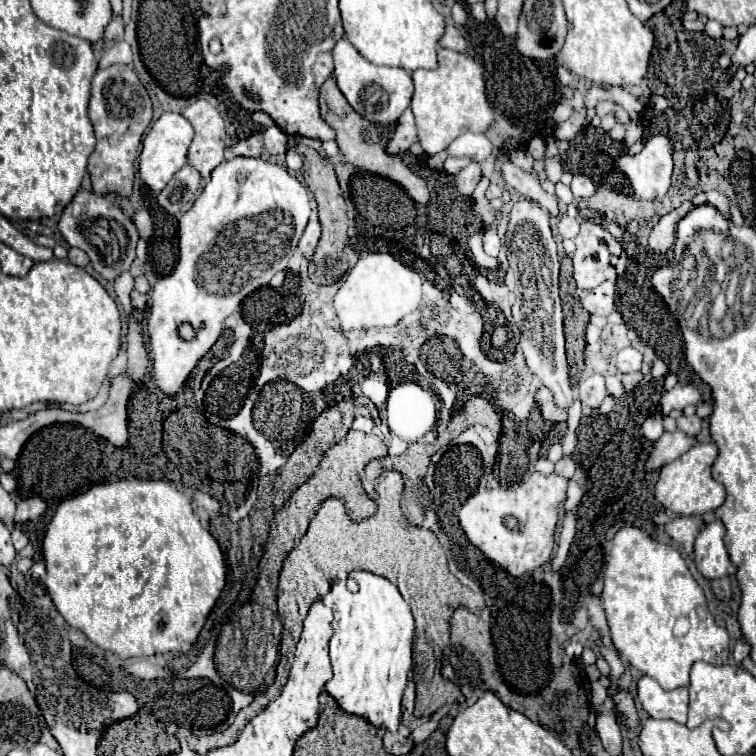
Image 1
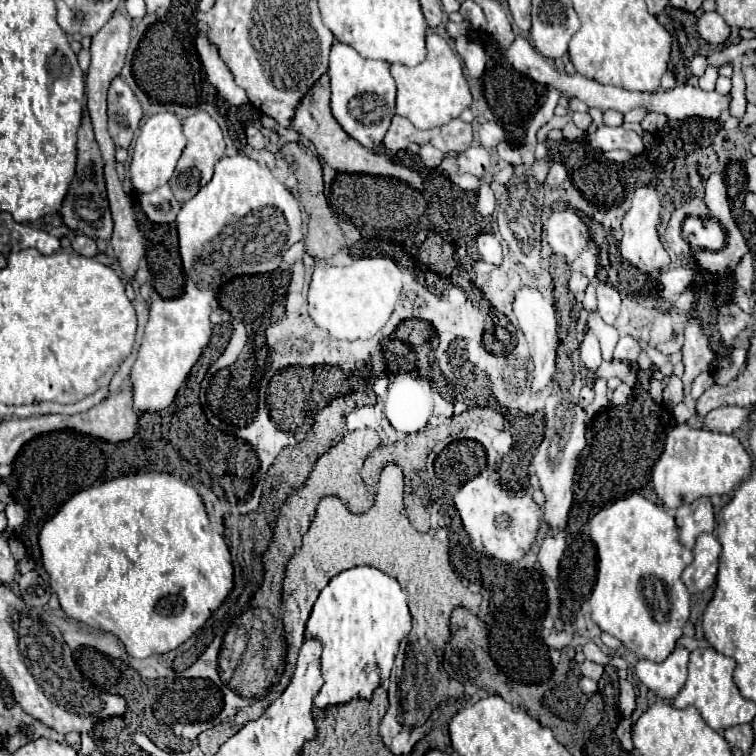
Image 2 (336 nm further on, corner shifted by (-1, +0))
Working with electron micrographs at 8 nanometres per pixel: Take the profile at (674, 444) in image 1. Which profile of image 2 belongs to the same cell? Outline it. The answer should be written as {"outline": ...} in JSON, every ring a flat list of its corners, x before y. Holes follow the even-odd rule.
{"outline":[[727,405,713,409,707,417,705,429,721,429,723,433,733,433,739,429,743,423,749,421,751,409,749,407,739,407,739,405]]}

